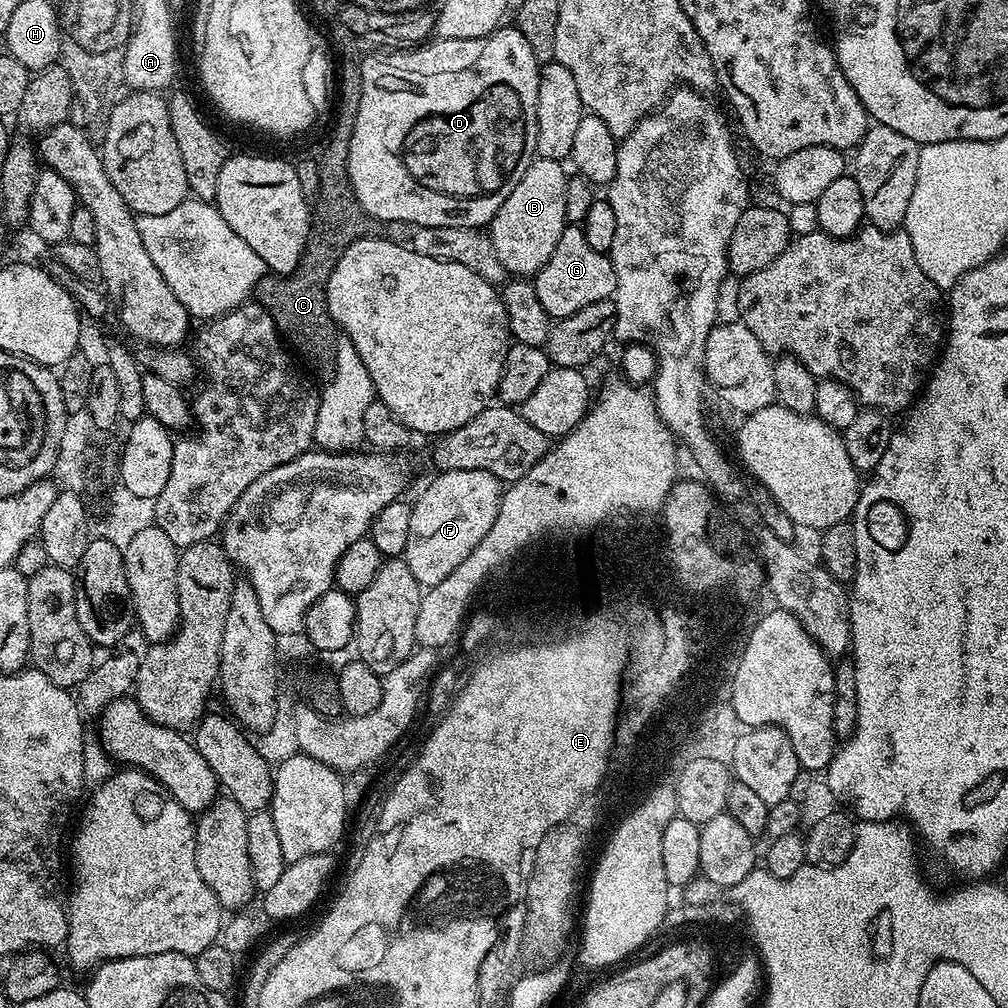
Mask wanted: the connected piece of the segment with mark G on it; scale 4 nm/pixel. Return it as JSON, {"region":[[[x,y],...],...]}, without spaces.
{"region":[[[566,226],[562,238],[558,238],[558,246],[554,246],[554,254],[550,254],[550,262],[536,273],[534,283],[538,302],[542,302],[546,314],[557,321],[578,314],[578,310],[594,302],[609,299],[616,290],[616,275],[611,255],[594,250],[594,246],[586,242],[583,227]]]}

